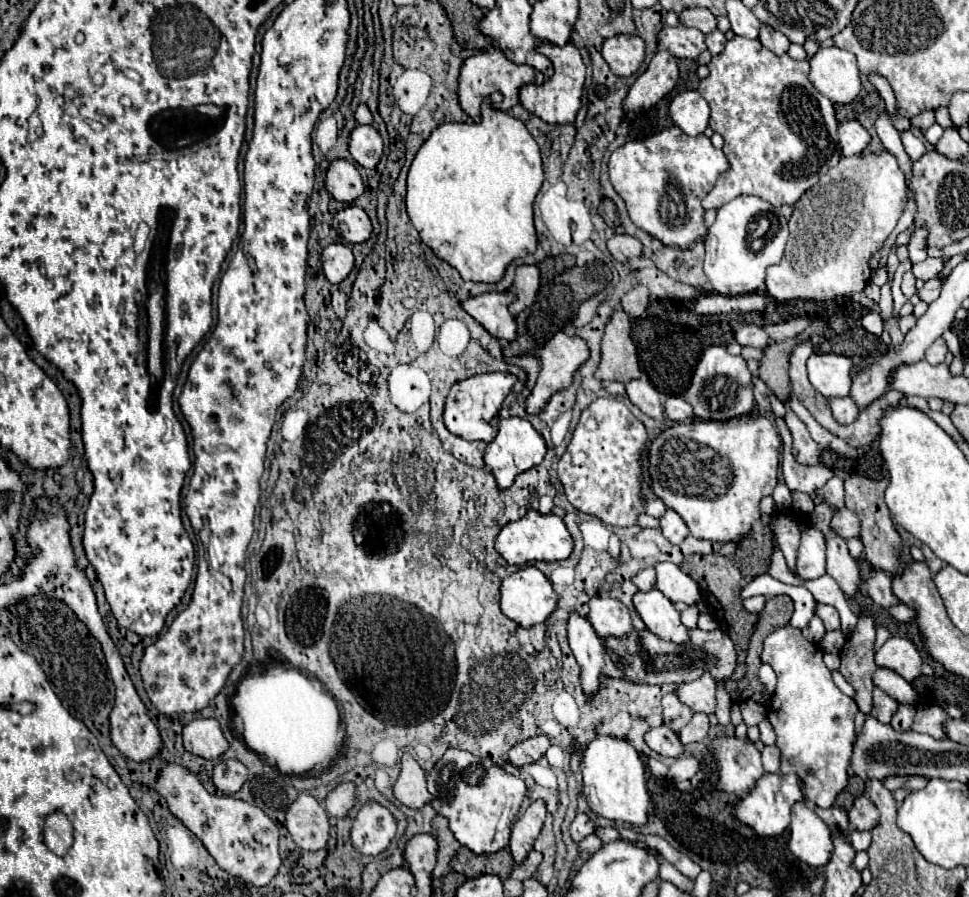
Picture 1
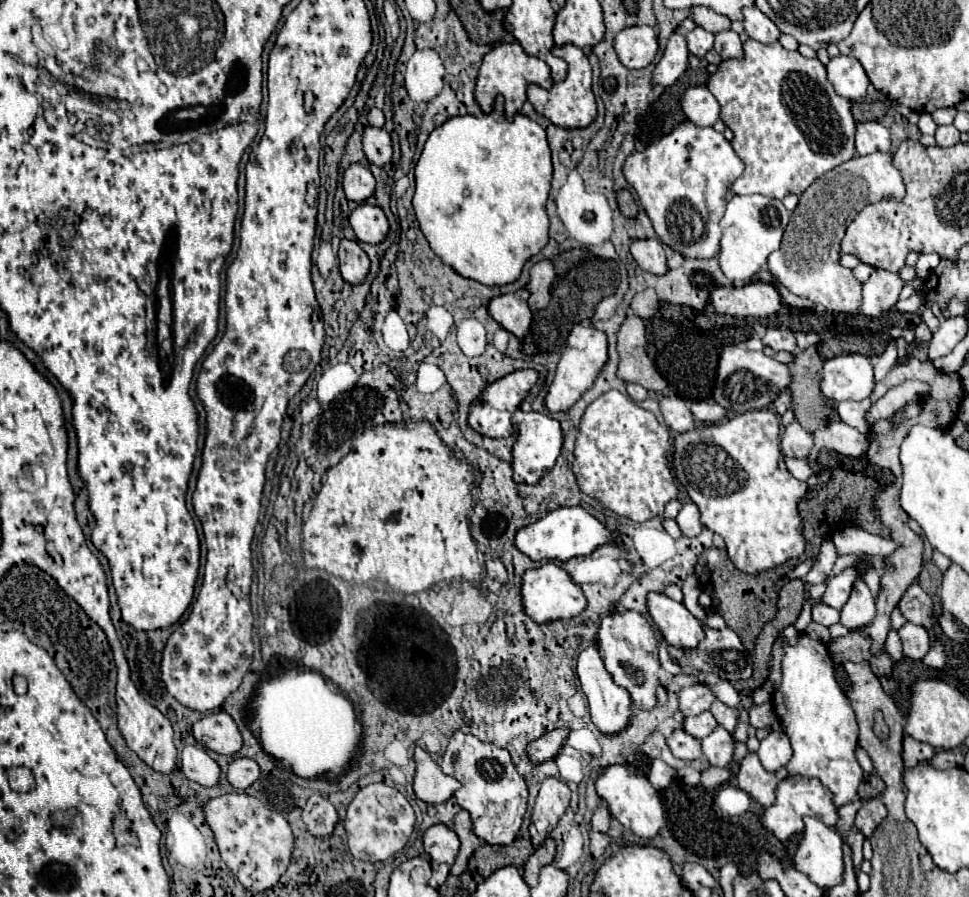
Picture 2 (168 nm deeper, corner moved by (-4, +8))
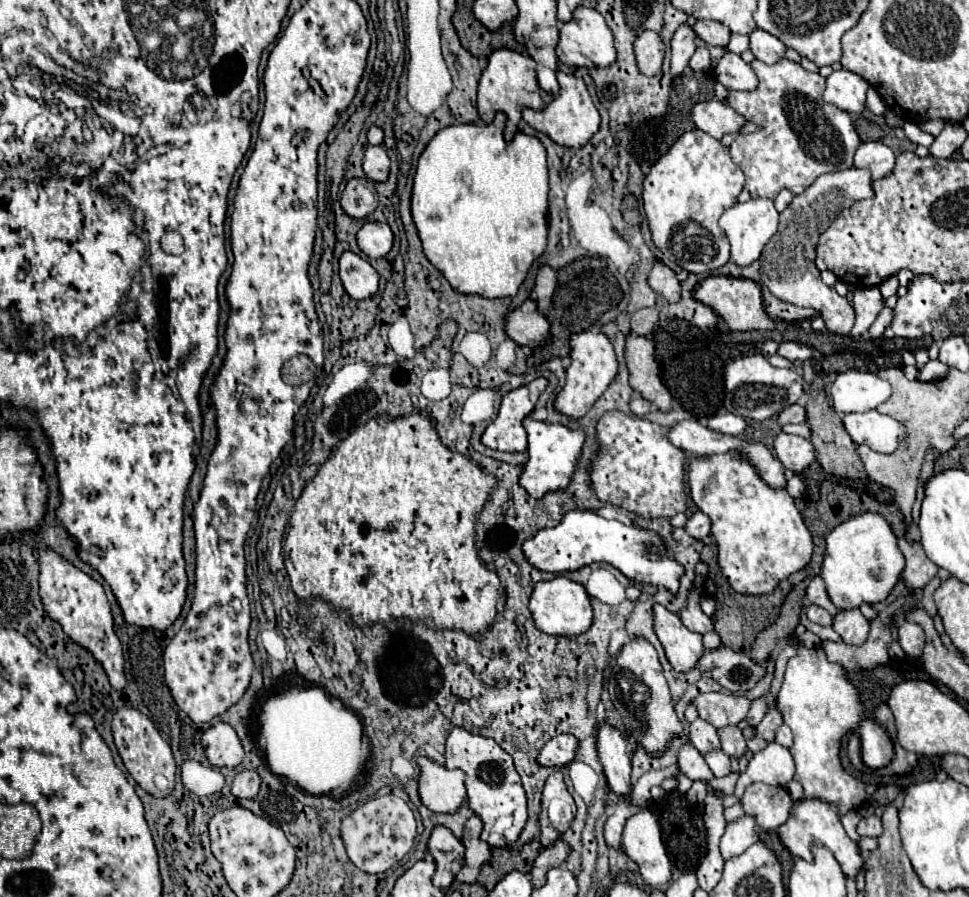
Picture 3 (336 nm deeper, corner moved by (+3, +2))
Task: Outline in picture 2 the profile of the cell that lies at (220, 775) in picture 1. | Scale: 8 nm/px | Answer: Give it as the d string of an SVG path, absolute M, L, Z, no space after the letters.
M247 757L233 759L227 769L227 781L237 789L247 789L249 785L253 785L253 781L257 781L257 777L259 777L259 765Z

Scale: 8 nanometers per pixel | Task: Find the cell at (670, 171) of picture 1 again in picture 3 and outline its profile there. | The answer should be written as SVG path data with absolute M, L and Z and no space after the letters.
M704 131L684 133L666 155L662 155L644 179L644 211L650 223L654 245L676 265L690 273L710 273L720 269L730 259L730 243L724 231L718 227L720 215L738 203L738 195L744 187L744 173L732 161L728 147L712 139Z

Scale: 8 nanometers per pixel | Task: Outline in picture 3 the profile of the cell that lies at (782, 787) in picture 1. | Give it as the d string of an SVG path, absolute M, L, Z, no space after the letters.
M818 799L794 801L794 811L792 811L790 819L778 829L778 833L780 833L782 843L790 849L790 853L796 855L796 857L800 857L800 859L814 861L814 855L810 851L810 845L812 843L818 843L818 845L824 845L836 857L836 861L842 867L842 873L846 877L856 879L856 875L864 871L864 857L860 853L860 847L858 847L856 841L852 841L846 835L842 823L840 823L840 817L838 817L838 809L834 805L822 803Z

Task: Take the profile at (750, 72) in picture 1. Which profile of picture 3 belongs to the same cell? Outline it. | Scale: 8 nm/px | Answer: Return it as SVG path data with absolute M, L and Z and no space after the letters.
M756 59L752 69L760 81L758 89L750 93L730 91L728 99L724 101L748 121L760 125L760 131L736 135L734 143L730 145L730 155L746 175L744 189L750 191L752 199L774 199L782 189L790 189L794 195L798 195L810 187L816 177L850 169L854 165L854 153L862 141L850 115L830 103L824 103L822 75L810 73L788 59L778 61L774 67Z

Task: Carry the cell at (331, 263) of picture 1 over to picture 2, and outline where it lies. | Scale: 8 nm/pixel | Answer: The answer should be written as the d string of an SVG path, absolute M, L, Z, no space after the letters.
M343 239L339 243L339 273L347 283L361 283L369 271L369 257L357 241Z

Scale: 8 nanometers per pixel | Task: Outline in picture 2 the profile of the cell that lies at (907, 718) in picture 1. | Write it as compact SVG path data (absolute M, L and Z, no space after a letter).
M905 733L905 737L903 737L903 765L905 765L905 769L911 769L913 765L917 765L923 759L929 759L933 755L931 751L933 751L931 745L915 741L909 733Z

